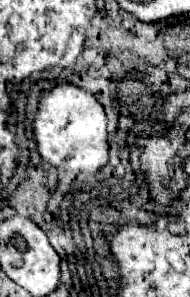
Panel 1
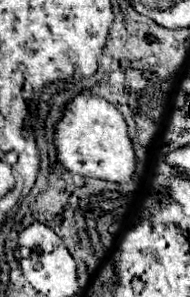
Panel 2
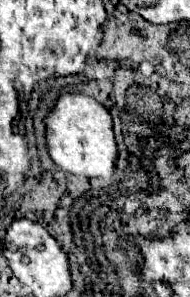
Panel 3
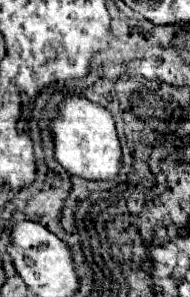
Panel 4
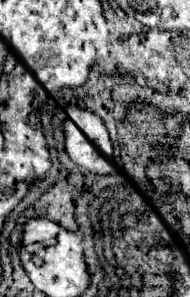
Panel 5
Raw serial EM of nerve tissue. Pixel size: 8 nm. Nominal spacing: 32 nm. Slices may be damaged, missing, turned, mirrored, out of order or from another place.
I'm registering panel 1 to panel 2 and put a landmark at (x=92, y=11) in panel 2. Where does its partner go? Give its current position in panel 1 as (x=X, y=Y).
(x=78, y=6)

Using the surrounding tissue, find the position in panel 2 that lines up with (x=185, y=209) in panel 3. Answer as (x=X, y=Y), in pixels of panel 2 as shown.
(x=159, y=200)

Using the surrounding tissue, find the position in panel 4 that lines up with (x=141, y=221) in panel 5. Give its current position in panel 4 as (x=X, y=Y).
(x=132, y=228)

